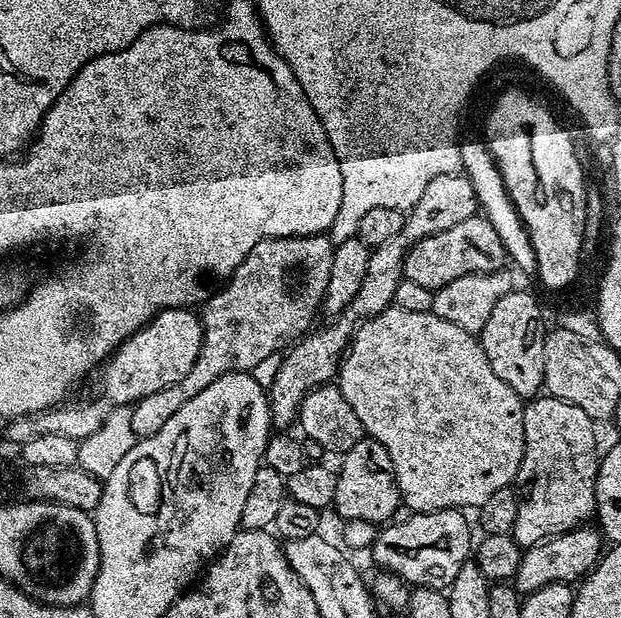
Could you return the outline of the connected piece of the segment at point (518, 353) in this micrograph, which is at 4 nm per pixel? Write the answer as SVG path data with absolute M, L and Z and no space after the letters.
M510 292L502 299L498 299L498 304L494 307L494 312L490 314L490 320L486 322L486 327L478 335L478 340L490 367L494 367L494 375L502 379L521 397L521 399L532 399L544 389L544 317L540 314L540 305L531 297L531 292Z

